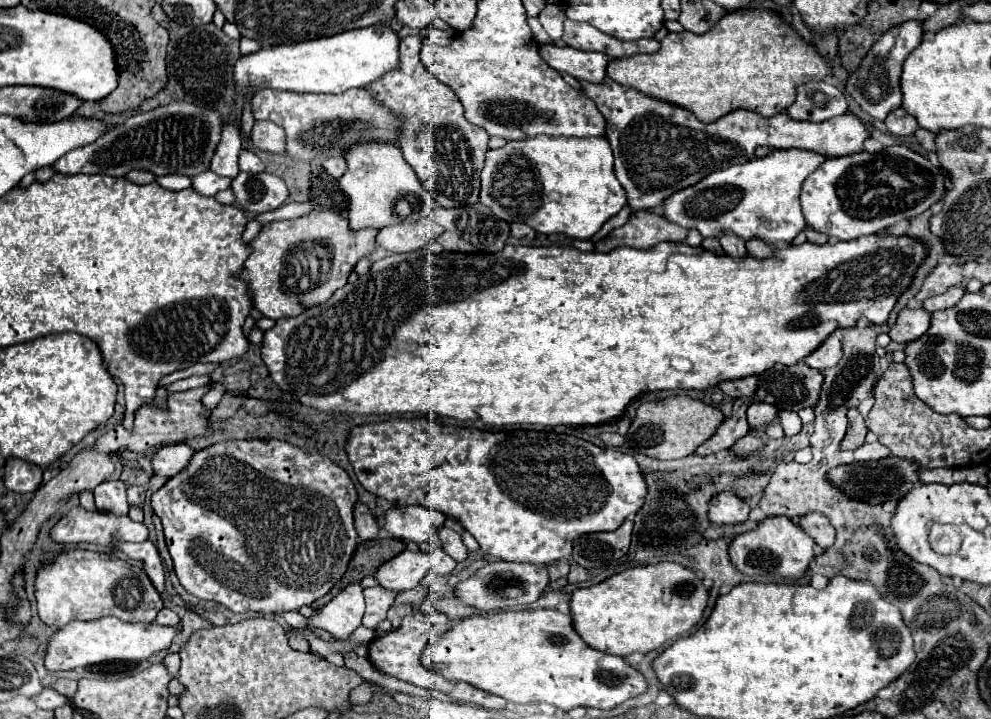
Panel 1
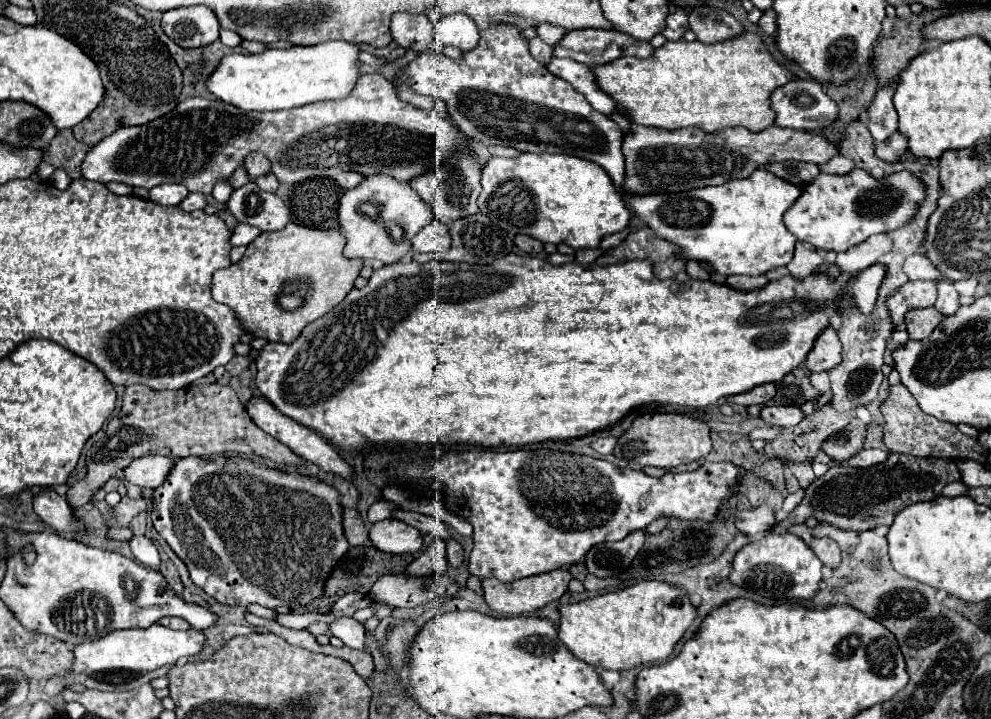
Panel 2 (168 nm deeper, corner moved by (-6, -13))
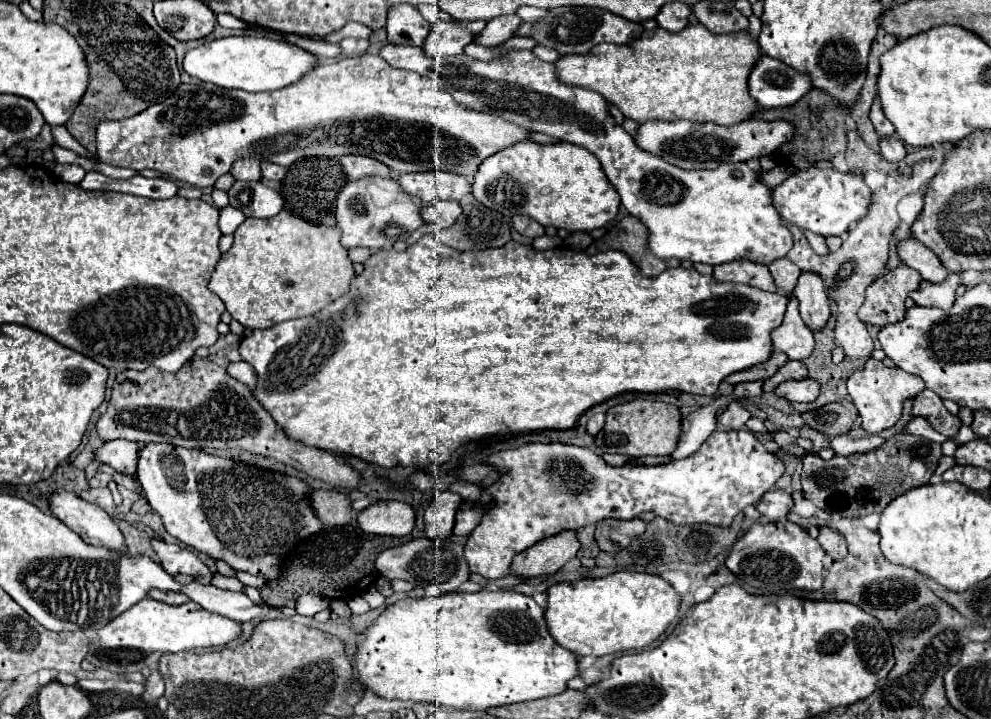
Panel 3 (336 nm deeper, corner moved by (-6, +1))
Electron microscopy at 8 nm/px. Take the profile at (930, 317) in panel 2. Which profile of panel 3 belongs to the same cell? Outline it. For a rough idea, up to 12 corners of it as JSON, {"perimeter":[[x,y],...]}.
{"perimeter":[[959,274],[931,284],[921,280],[917,292],[909,296],[917,306],[951,308]]}

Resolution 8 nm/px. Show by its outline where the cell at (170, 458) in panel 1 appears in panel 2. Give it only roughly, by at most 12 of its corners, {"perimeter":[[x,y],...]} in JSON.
{"perimeter":[[143,456],[125,468],[125,480],[157,488],[167,480],[175,460]]}

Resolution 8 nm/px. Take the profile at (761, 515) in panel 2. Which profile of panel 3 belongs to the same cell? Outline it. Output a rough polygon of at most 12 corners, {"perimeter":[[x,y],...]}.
{"perimeter":[[769,490],[757,510],[767,522],[777,522],[793,508],[789,492]]}

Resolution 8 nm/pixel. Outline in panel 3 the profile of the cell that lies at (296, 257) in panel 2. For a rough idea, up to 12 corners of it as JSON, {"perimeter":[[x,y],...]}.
{"perimeter":[[247,218],[209,290],[247,330],[313,316],[355,276],[339,228]]}

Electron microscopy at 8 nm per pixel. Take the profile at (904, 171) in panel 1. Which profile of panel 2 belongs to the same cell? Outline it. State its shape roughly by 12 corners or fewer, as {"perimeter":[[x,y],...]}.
{"perimeter":[[909,170],[819,174],[785,212],[815,248],[847,252],[907,226],[927,192]]}

